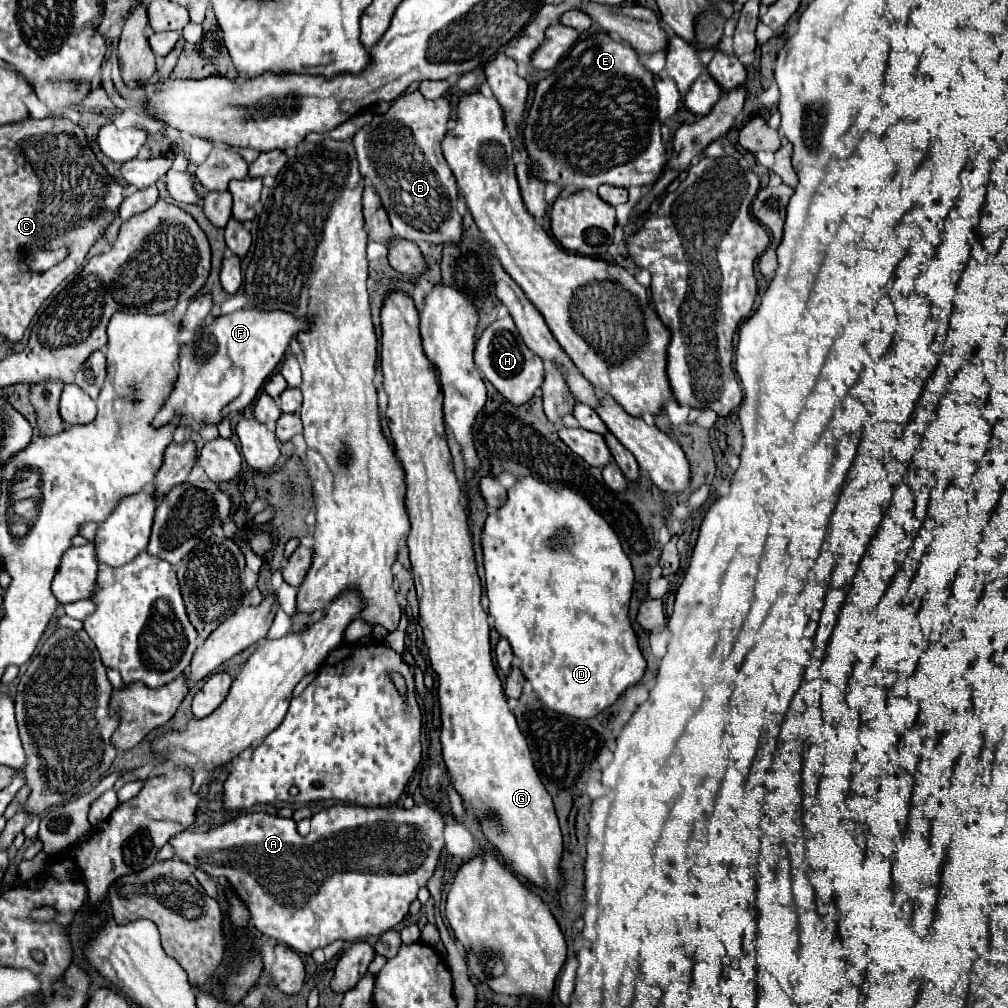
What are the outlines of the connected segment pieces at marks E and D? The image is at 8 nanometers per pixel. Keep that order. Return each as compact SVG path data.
M603 31L585 35L575 49L569 51L565 61L557 65L555 73L539 81L535 101L523 125L523 139L533 161L533 173L567 191L595 191L603 183L615 187L653 185L667 165L657 119L653 73L641 65L637 53L629 45L615 41Z
M523 477L519 479L507 495L507 503L499 507L497 511L491 511L487 521L485 521L485 531L481 535L483 541L483 555L485 555L485 589L489 597L489 613L495 617L495 629L499 631L501 637L505 637L511 647L515 657L519 659L519 669L523 671L525 679L533 685L535 695L555 713L563 713L575 719L591 719L611 707L631 685L637 685L647 669L647 661L639 651L637 645L637 635L633 631L631 619L629 619L629 601L633 595L633 583L635 583L635 573L631 567L629 557L625 555L619 537L611 529L611 525L593 511L593 507L577 493L571 489L563 491L553 491L549 485L533 479L533 477Z

